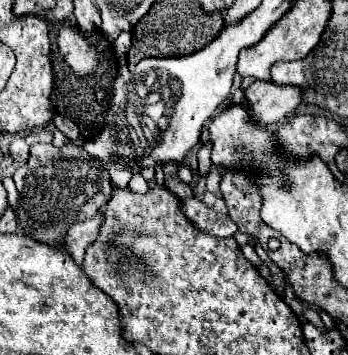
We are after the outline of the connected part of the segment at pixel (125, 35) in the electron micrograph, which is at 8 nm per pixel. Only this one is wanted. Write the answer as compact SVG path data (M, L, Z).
M122 32L113 44L113 49L118 58L125 58L132 45L132 32Z

